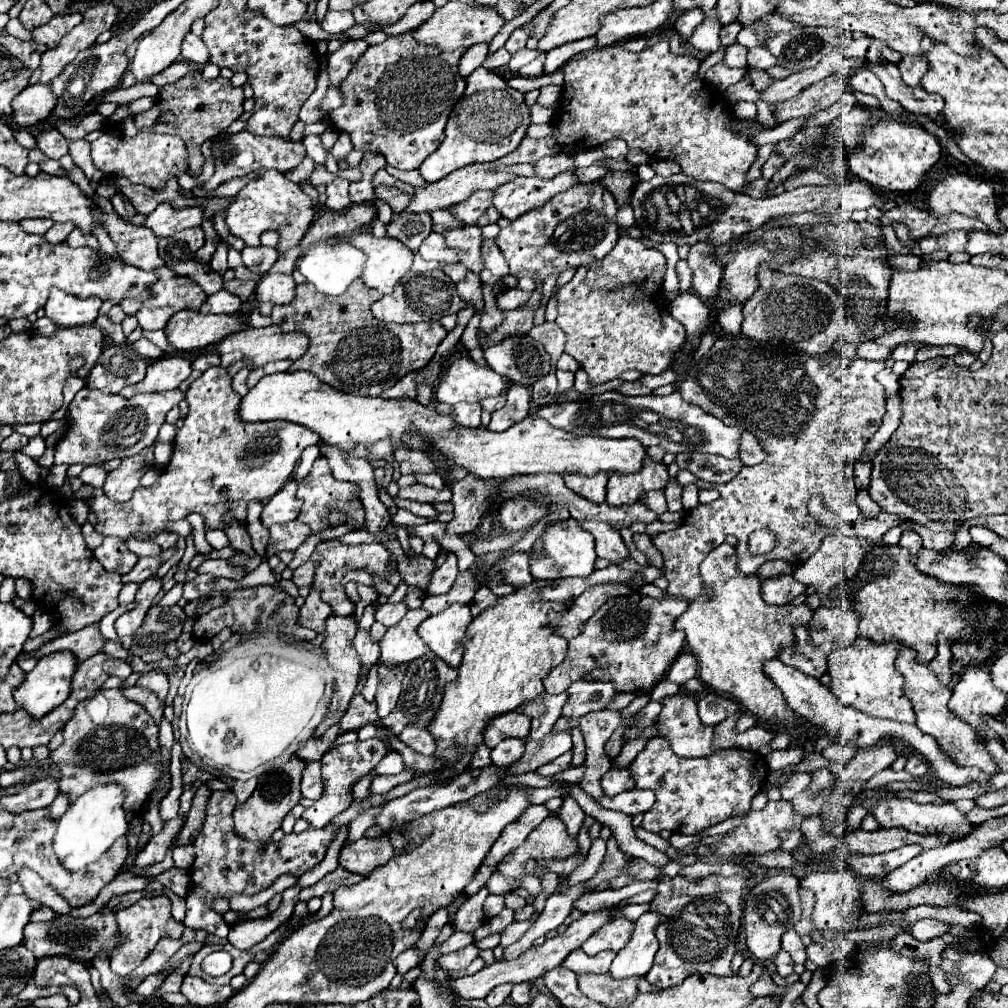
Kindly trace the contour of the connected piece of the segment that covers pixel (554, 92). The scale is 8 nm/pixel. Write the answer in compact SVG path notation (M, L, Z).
M547 85L547 87L541 87L541 95L539 95L537 103L545 105L545 107L553 105L553 103L557 101L557 97L559 97L559 91L561 91L561 89L559 89L557 85Z

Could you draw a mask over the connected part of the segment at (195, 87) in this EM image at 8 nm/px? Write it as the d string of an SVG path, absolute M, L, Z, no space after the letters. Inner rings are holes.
M191 73L191 77L183 77L183 81L163 87L157 99L161 103L163 123L155 123L155 131L179 135L185 141L189 155L201 153L203 141L207 141L211 135L217 135L219 129L227 129L235 119L239 119L243 115L245 101L243 87L233 87L229 79L223 77L205 81L201 73Z

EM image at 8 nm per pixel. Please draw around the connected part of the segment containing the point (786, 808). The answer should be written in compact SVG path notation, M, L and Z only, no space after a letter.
M767 801L767 805L761 811L749 811L745 815L745 821L741 827L737 827L735 831L731 831L729 837L725 837L721 843L711 845L711 849L719 855L731 855L731 853L769 853L769 851L777 851L781 845L781 833L783 831L793 831L801 827L801 821L805 819L805 815L797 813L791 805L791 801Z

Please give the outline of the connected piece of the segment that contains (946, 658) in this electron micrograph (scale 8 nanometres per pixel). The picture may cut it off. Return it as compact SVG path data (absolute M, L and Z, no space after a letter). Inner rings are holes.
M939 635L939 643L937 643L937 655L935 659L929 663L929 667L937 673L939 679L943 679L945 685L951 683L953 679L953 671L951 671L951 665L953 665L953 653L949 649L949 643L943 635Z

